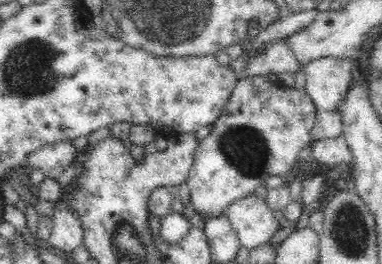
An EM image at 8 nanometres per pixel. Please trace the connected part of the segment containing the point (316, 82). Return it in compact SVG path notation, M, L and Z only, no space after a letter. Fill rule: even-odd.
M324 57L303 64L306 86L318 112L339 112L353 83L353 62Z

